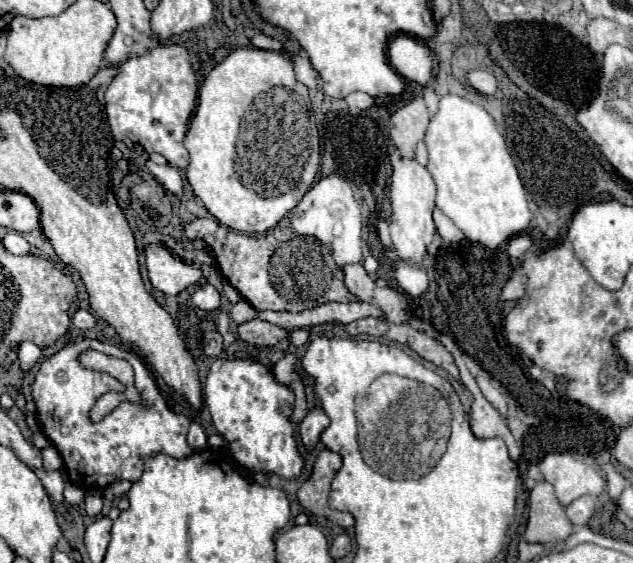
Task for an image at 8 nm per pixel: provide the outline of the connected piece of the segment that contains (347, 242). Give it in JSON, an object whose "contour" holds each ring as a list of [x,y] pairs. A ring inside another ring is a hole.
{"contour":[[[338,174],[322,176],[314,186],[308,188],[308,192],[300,198],[300,202],[288,212],[286,220],[290,222],[294,232],[314,236],[320,242],[328,244],[334,252],[334,260],[338,266],[346,266],[362,260],[362,254],[360,254],[362,212],[350,184],[342,176]]]}

